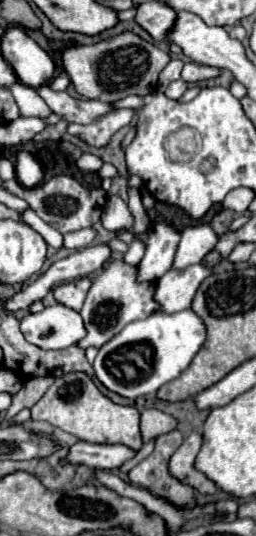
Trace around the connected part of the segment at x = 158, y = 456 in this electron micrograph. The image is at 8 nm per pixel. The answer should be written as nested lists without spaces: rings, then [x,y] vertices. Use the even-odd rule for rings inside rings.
[[[172,430],[168,434],[162,434],[156,438],[154,452],[142,460],[138,466],[134,466],[128,472],[130,482],[154,492],[156,496],[170,498],[178,506],[194,506],[194,490],[180,480],[172,478],[168,472],[168,460],[174,454],[174,450],[182,444],[182,432]]]

